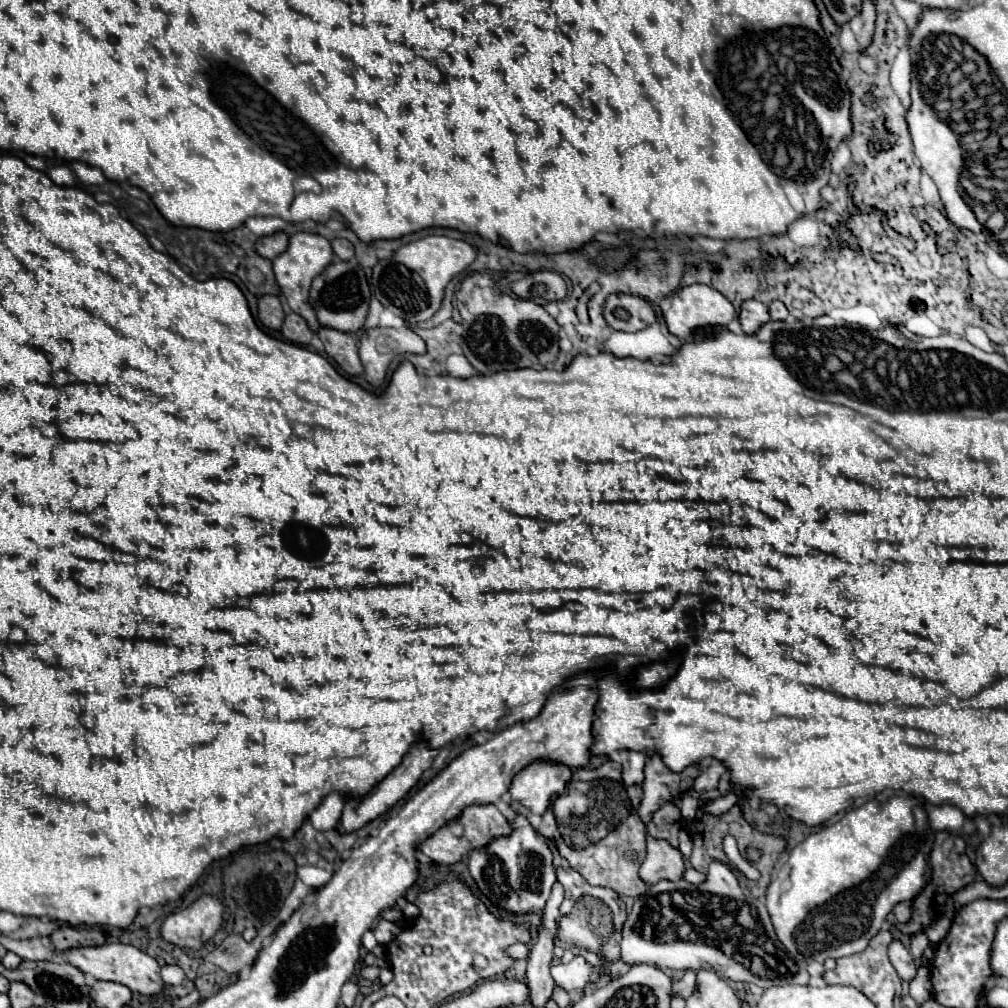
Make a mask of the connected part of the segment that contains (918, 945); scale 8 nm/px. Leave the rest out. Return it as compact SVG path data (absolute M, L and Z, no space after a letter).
M919 932L919 934L911 936L911 954L915 956L915 960L919 960L919 958L921 958L923 950L927 948L927 944L929 944L929 938L927 938L927 934L925 934L925 932Z

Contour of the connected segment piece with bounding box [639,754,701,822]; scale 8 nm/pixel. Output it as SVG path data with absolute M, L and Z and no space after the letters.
M651 754L645 764L645 780L643 780L643 800L639 804L639 814L643 822L651 822L653 814L659 810L663 802L673 802L673 798L679 794L687 794L693 790L693 782L699 774L699 764L693 764L685 768L683 772L671 772L661 756Z

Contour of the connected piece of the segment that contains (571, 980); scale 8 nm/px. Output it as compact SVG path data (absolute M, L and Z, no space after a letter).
M575 956L571 962L567 964L557 964L557 966L551 966L551 976L555 980L555 984L559 984L561 988L565 988L567 992L583 992L583 988L587 986L587 980L589 980L589 972L593 970L611 970L613 966L609 968L593 968L589 966L583 958Z

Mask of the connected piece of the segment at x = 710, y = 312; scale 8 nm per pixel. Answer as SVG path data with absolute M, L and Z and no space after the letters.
M691 284L691 286L685 286L685 288L681 288L679 292L673 294L671 308L663 316L665 316L669 332L673 336L677 336L679 340L687 342L687 340L691 340L695 328L727 326L729 320L737 316L737 312L735 312L733 304L721 292L717 292L717 290L713 290L711 286L705 286L705 284Z

